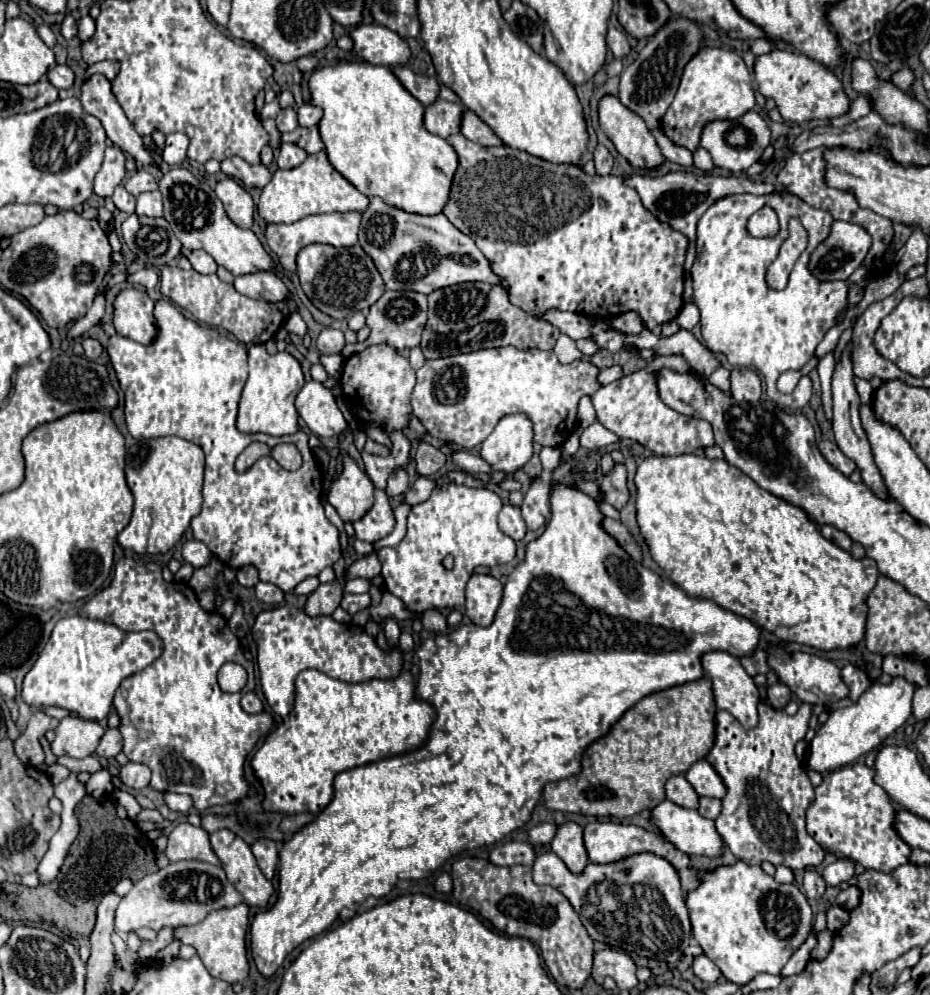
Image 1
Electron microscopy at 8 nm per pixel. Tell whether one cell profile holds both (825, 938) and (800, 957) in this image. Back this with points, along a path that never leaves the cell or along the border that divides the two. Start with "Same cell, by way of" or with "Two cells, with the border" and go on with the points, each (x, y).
Two cells, with the border (811, 959), (810, 952), (812, 951), (813, 945), (816, 945), (817, 933)

